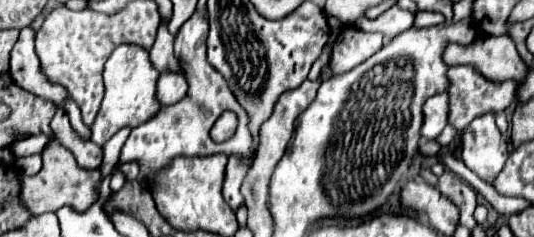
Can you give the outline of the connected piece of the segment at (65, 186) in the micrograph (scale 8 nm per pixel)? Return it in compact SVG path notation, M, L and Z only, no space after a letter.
M56 139L43 149L43 169L33 177L23 177L21 185L21 201L23 205L37 217L45 211L57 211L63 205L69 205L77 213L83 213L93 203L99 201L99 183L101 171L99 169L83 169L77 165L73 153L65 149Z

